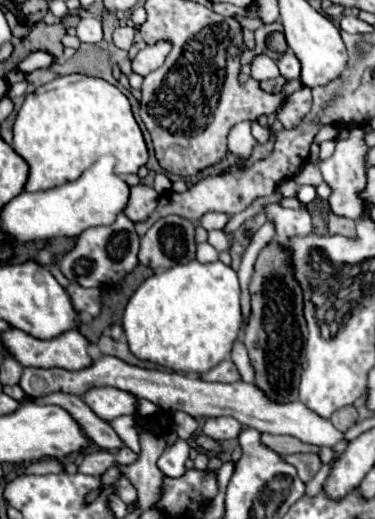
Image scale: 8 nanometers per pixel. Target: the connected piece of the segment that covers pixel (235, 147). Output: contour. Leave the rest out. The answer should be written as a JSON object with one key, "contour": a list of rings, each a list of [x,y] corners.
{"contour":[[[243,121],[235,125],[229,133],[229,151],[239,161],[247,161],[253,153],[253,147],[255,147],[255,139],[251,135],[251,121]]]}

